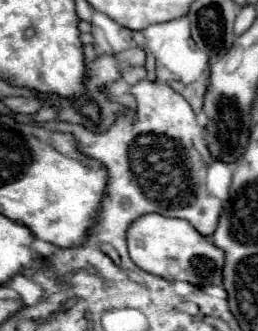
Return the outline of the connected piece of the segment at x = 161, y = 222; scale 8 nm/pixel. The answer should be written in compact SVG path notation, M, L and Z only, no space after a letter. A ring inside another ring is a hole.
M157 213L139 217L127 231L129 255L143 271L167 281L189 281L193 285L223 283L223 251L213 241L201 235L189 221L171 219Z

